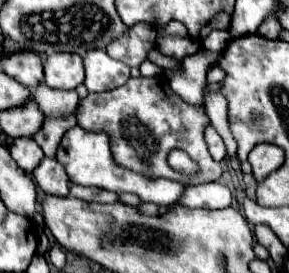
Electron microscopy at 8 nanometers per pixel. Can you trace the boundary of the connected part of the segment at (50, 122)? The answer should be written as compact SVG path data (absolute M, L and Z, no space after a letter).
M73 111L67 117L45 117L43 127L33 135L33 139L37 141L37 145L43 149L43 153L47 157L55 155L55 149L57 149L57 143L61 141L61 135L77 125L75 117L77 117L77 111Z

